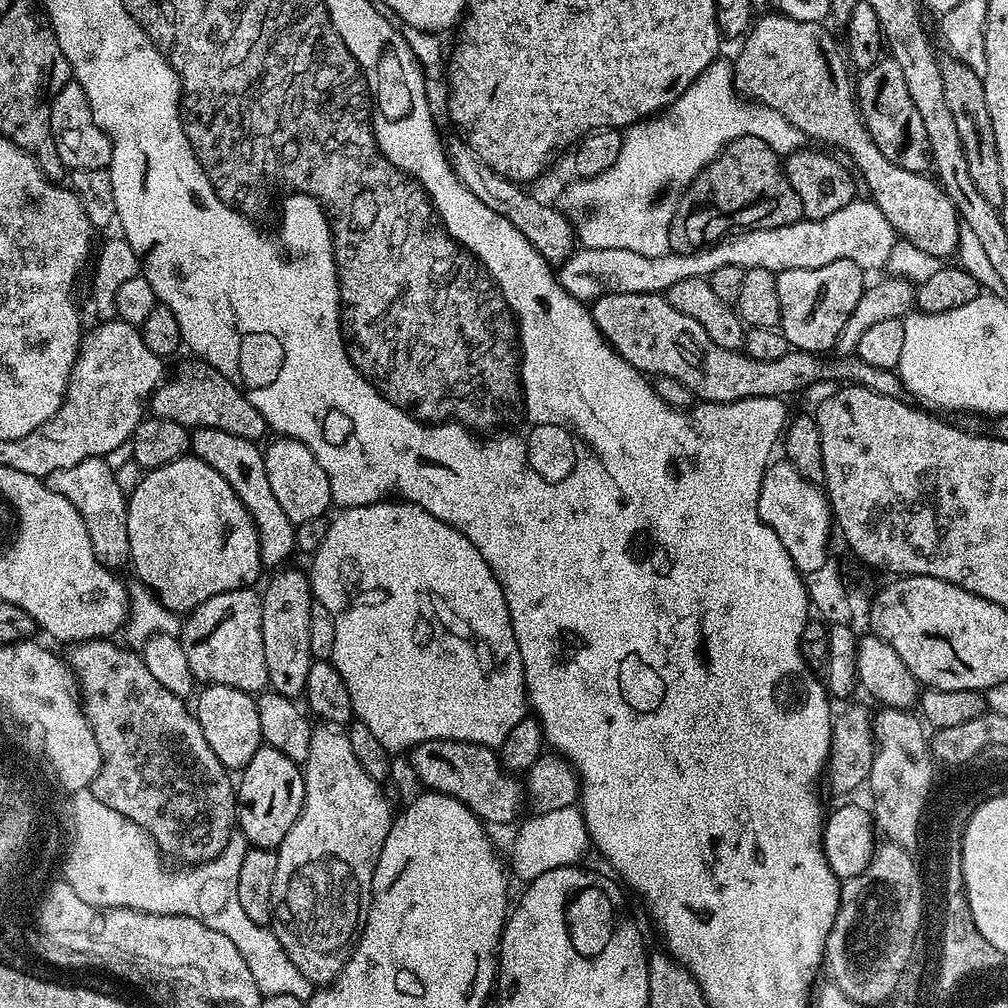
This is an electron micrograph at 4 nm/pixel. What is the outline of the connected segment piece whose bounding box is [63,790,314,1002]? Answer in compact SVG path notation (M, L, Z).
M90 791L84 793L82 801L84 811L80 811L74 817L70 827L72 833L72 845L67 845L68 857L64 860L63 879L82 898L82 902L90 902L95 908L133 908L150 914L168 914L170 916L185 916L202 922L202 926L210 926L210 930L218 930L218 934L226 934L230 942L234 942L238 954L250 966L250 974L254 974L254 982L258 982L258 990L264 996L274 994L290 994L294 998L307 1002L314 991L312 985L290 962L286 950L282 950L282 942L273 934L271 927L253 922L246 910L242 910L242 902L238 902L238 874L242 871L242 861L246 858L249 850L248 837L235 831L232 833L230 842L214 859L204 864L193 864L191 866L180 866L171 872L167 868L165 857L162 855L158 845L152 841L150 834L142 826L138 826L130 818L118 814L118 810L110 810L106 802L98 802L98 798Z

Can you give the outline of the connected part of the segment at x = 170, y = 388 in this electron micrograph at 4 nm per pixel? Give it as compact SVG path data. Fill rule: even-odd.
M188 358L188 361L169 375L150 397L151 415L170 418L182 427L213 428L226 430L226 434L238 434L247 440L263 441L264 432L269 431L268 423L246 402L246 398L214 366L199 358Z

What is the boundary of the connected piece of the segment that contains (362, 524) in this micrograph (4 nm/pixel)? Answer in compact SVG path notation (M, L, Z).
M381 502L346 508L337 513L336 517L333 515L329 519L322 546L318 546L318 550L311 553L310 583L315 603L326 606L326 610L330 610L334 618L334 654L331 662L338 674L342 674L346 690L350 690L353 717L368 727L374 738L378 738L378 742L382 742L382 746L390 754L407 753L415 744L427 740L461 740L499 749L500 744L506 742L506 734L510 734L510 730L514 730L514 726L518 726L518 722L526 718L529 711L528 687L524 684L522 654L514 638L504 591L498 578L494 578L486 558L478 554L470 538L463 536L457 528L451 528L446 522L434 518L434 514L422 510L416 504Z

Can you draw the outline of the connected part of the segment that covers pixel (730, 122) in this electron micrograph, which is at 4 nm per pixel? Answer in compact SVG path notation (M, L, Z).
M724 58L716 59L669 108L655 118L633 124L623 133L622 154L618 154L618 162L614 162L610 170L602 170L602 174L597 176L577 178L560 195L559 203L569 213L577 212L584 216L588 212L588 217L581 224L575 225L576 235L583 247L594 250L634 250L634 254L644 254L646 258L669 255L668 229L672 222L674 204L668 200L656 204L660 192L666 191L671 184L691 184L697 174L723 152L727 144L738 138L762 138L762 142L766 142L766 146L770 146L770 150L774 150L781 158L787 158L805 147L805 134L798 130L798 126L786 122L778 110L770 110L765 104L749 102L738 95L732 80L732 69L733 65L729 61L727 64Z

